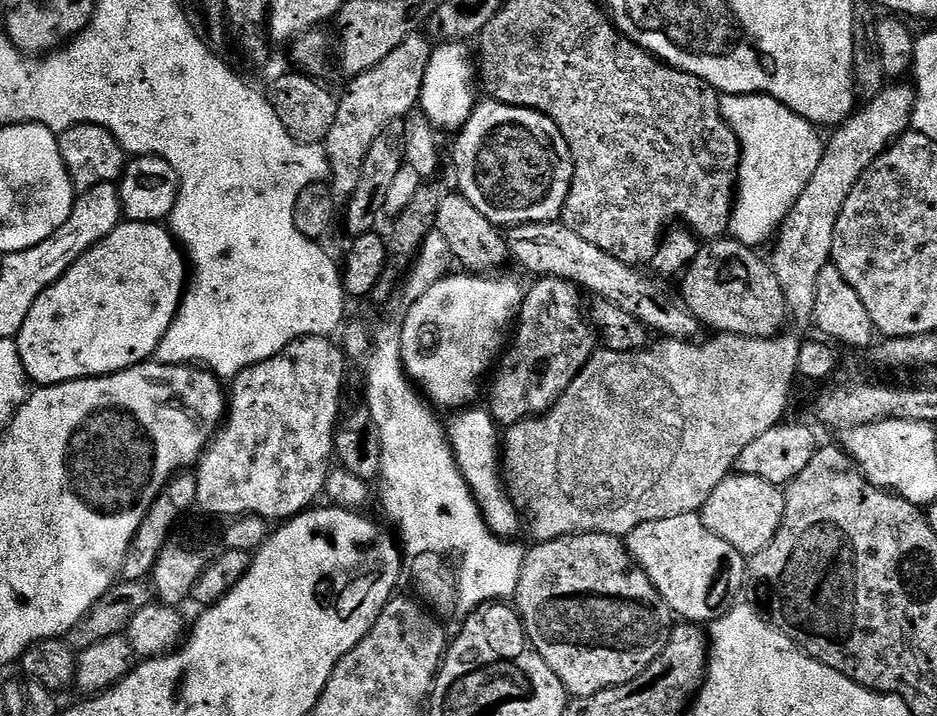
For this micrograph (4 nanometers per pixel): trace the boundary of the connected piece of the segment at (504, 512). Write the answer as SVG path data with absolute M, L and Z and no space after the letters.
M472 406L455 415L457 417L454 420L454 430L451 429L450 432L450 439L459 466L476 496L488 527L501 539L512 540L517 537L515 535L520 530L520 524L522 528L522 516L509 491L504 487L500 471L498 432L496 436L498 426L487 409L479 408Z

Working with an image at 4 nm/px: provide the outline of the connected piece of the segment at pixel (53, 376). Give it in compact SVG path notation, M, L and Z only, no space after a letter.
M121 222L57 284L51 284L30 310L18 337L20 357L24 359L29 377L40 386L65 384L68 380L113 376L135 364L151 361L156 347L176 320L189 276L185 253L163 223Z

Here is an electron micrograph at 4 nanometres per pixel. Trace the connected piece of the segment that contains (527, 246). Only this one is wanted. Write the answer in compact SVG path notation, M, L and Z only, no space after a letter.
M555 220L522 224L515 232L513 255L517 255L530 271L537 272L537 277L558 276L581 289L598 292L607 301L621 304L653 333L664 332L660 334L668 338L696 338L701 335L702 325L688 309L683 296L673 289L672 293L670 289L663 288L659 279L643 276L639 267L622 262L606 250L594 246L594 242L588 242L582 234L570 230L568 224Z

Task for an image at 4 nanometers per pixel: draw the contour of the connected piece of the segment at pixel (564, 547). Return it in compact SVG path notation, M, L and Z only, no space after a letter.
M584 532L580 536L563 536L557 540L537 543L535 546L537 548L533 552L531 549L525 557L524 569L520 575L520 586L516 590L515 599L520 600L518 611L525 621L531 622L533 620L536 623L537 630L548 639L548 644L552 649L547 649L546 659L573 697L587 698L594 695L595 692L630 682L647 670L649 664L653 664L659 656L664 655L664 651L668 649L668 643L672 640L672 629L678 623L677 617L669 608L668 603L665 602L659 589L649 579L647 573L634 566L628 545L621 537L602 534L601 532Z

